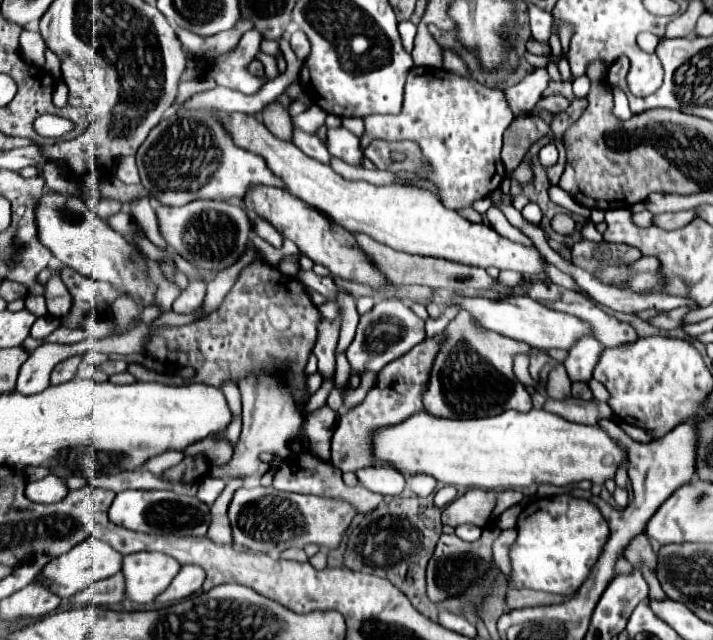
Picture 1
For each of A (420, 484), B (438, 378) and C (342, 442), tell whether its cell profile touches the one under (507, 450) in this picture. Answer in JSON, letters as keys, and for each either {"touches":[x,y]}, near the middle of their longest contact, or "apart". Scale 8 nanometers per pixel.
{"A":{"touches":[425,474]},"B":{"touches":[476,417]},"C":{"touches":[387,425]}}

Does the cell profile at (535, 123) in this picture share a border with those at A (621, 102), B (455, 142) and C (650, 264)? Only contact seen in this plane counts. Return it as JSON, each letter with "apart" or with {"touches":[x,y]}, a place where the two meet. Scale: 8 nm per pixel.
{"A":"apart","B":{"touches":[502,146]},"C":"apart"}

